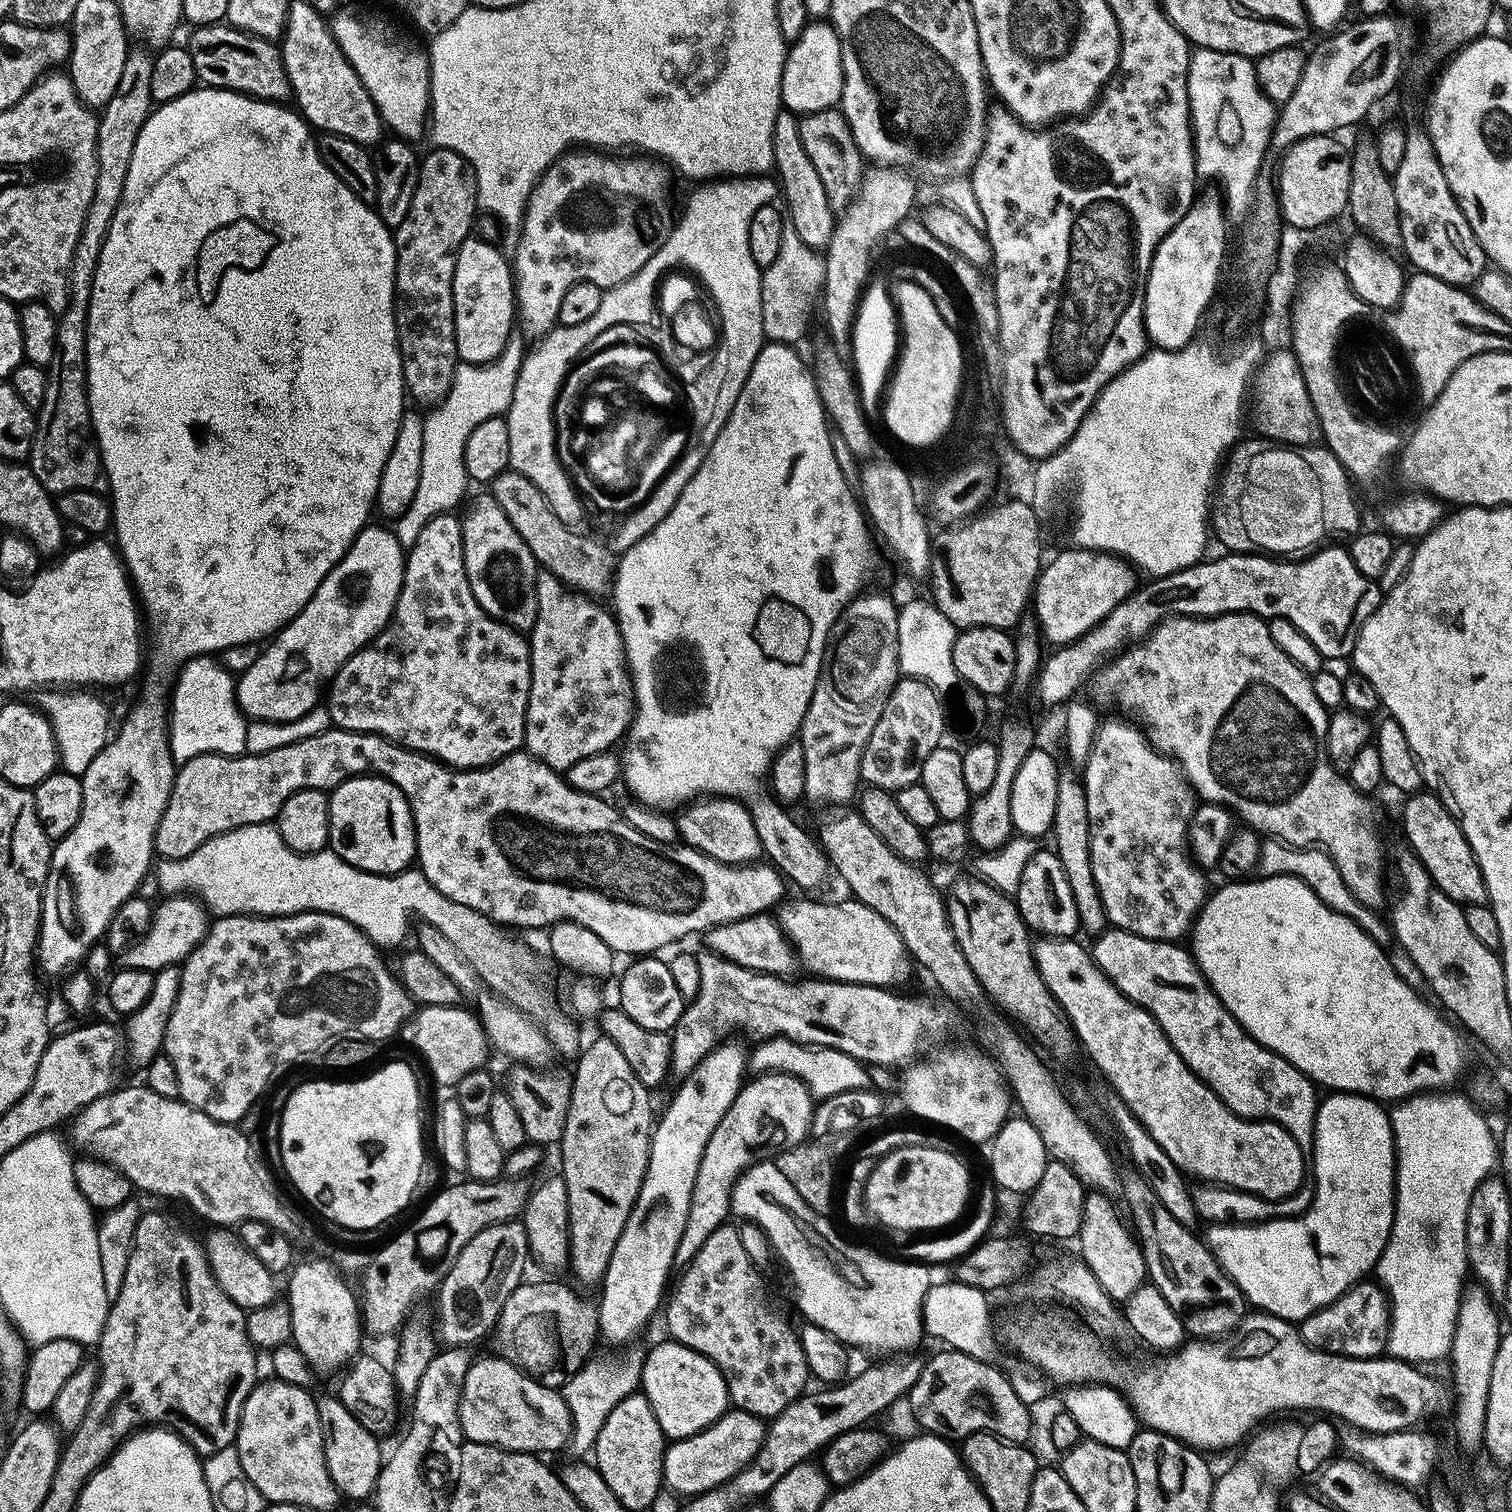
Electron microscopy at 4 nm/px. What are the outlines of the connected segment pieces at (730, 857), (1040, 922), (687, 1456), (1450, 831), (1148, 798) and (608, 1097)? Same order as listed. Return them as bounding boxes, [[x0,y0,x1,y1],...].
[[675,796,761,864],[1014,850,1081,938],[663,1407,766,1498],[1404,790,1488,906],[1082,719,1210,942],[558,1034,654,1285]]

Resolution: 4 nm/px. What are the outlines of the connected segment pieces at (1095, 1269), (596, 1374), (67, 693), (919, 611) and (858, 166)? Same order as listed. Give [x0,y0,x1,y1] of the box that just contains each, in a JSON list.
[[1078,1191,1148,1302],[560,1361,639,1458],[39,690,110,777],[898,600,961,694],[799,108,866,213]]

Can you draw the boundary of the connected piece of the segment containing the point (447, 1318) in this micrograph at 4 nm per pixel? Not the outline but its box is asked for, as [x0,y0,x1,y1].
[436,1221,529,1347]

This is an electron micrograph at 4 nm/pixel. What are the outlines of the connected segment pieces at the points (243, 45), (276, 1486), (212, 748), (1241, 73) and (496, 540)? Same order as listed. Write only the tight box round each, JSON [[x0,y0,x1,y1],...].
[[186,22,292,102],[234,1378,334,1510],[168,656,248,763],[1188,48,1278,221],[460,494,538,633]]

